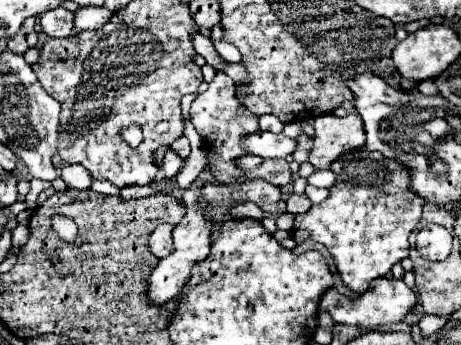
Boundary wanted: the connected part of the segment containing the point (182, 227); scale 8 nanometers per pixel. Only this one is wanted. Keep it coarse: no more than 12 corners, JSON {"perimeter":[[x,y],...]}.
{"perimeter":[[197,192],[173,228],[173,250],[157,262],[147,298],[163,306],[209,254],[211,218]]}

